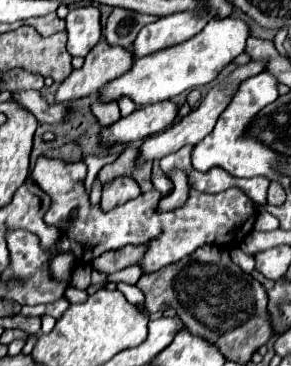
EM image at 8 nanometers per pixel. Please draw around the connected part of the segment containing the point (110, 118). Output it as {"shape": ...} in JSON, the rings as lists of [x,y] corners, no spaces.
{"shape":[[[97,98],[92,104],[91,110],[94,116],[98,117],[100,125],[112,125],[121,117],[118,103],[114,101],[104,103]]]}

